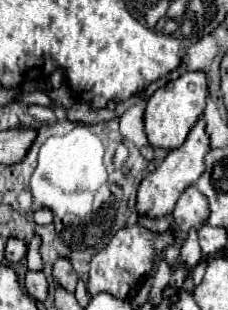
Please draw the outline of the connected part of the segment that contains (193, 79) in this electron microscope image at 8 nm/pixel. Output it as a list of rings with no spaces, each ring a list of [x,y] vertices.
[[[187,71],[175,81],[169,81],[165,87],[157,89],[145,109],[145,133],[149,139],[151,147],[163,147],[163,149],[175,149],[181,147],[183,141],[187,139],[189,131],[201,117],[205,109],[205,99],[207,99],[207,75],[205,71]]]

